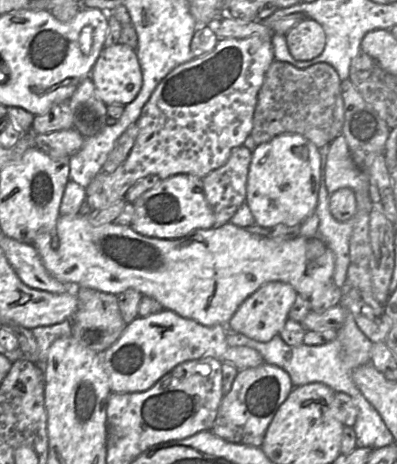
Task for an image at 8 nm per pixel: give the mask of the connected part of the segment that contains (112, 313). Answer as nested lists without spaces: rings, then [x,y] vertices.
[[[80,287],[77,299],[77,311],[72,316],[72,336],[85,347],[102,354],[127,326],[117,296]]]

